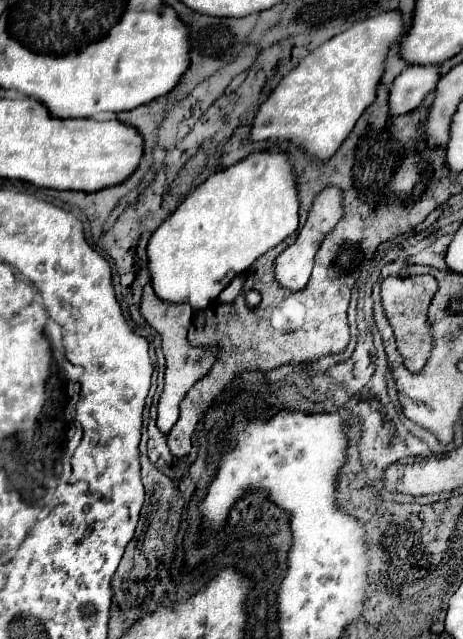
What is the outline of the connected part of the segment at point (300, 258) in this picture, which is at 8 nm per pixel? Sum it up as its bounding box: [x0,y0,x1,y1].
[276,187,342,289]

